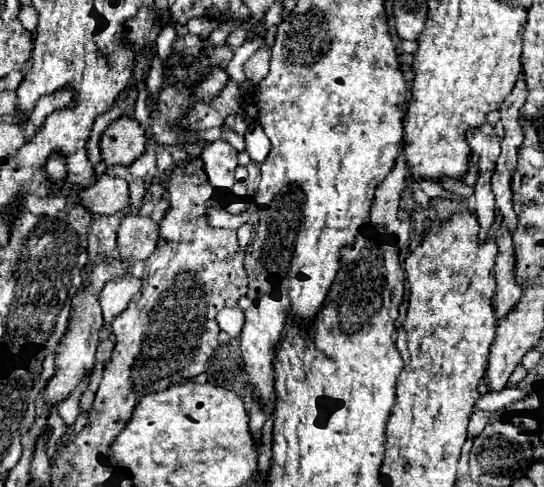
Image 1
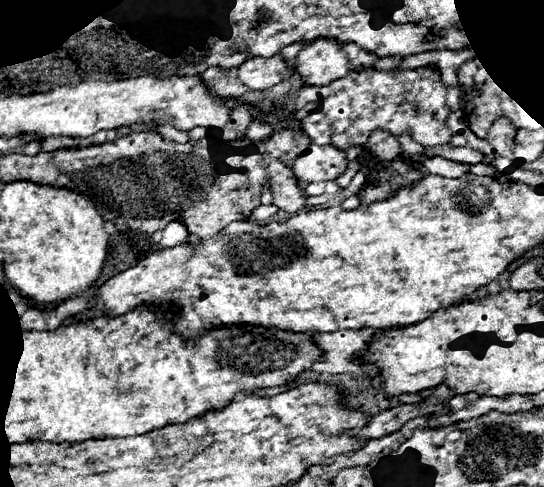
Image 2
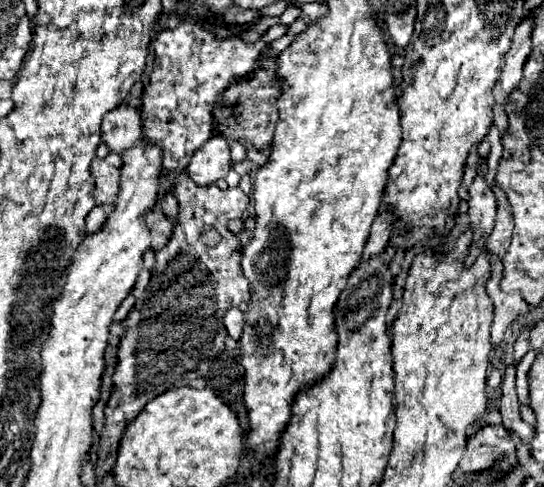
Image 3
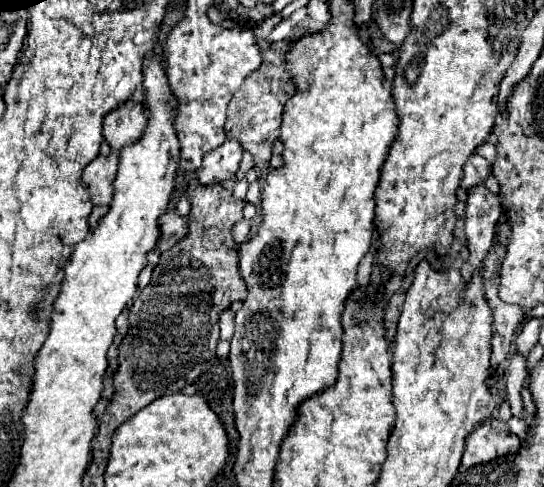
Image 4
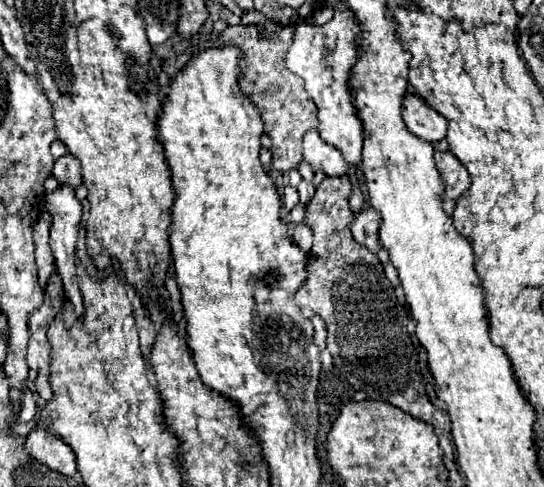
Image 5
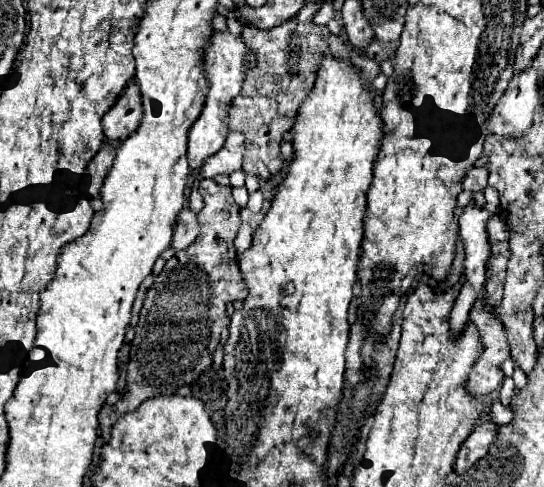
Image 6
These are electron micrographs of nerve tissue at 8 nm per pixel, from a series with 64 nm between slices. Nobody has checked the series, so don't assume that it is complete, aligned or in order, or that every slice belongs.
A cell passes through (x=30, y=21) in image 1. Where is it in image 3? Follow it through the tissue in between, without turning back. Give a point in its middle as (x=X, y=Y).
(x=30, y=2)

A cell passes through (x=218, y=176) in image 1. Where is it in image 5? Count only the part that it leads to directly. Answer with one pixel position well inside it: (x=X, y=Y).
(x=322, y=158)

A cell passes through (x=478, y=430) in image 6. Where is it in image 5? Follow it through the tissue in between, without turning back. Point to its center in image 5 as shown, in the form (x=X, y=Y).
(x=47, y=449)

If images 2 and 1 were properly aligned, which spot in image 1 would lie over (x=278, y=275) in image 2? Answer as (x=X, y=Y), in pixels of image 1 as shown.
(x=300, y=243)

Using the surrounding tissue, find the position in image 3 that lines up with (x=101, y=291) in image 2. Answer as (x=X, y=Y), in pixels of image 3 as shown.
(x=257, y=412)

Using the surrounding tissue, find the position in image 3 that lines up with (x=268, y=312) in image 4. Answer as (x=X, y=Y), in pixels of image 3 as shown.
(x=271, y=311)

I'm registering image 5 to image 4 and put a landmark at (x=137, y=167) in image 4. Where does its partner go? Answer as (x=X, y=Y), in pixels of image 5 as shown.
(x=411, y=164)

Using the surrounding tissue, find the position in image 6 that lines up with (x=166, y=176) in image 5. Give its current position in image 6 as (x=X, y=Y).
(x=379, y=175)

